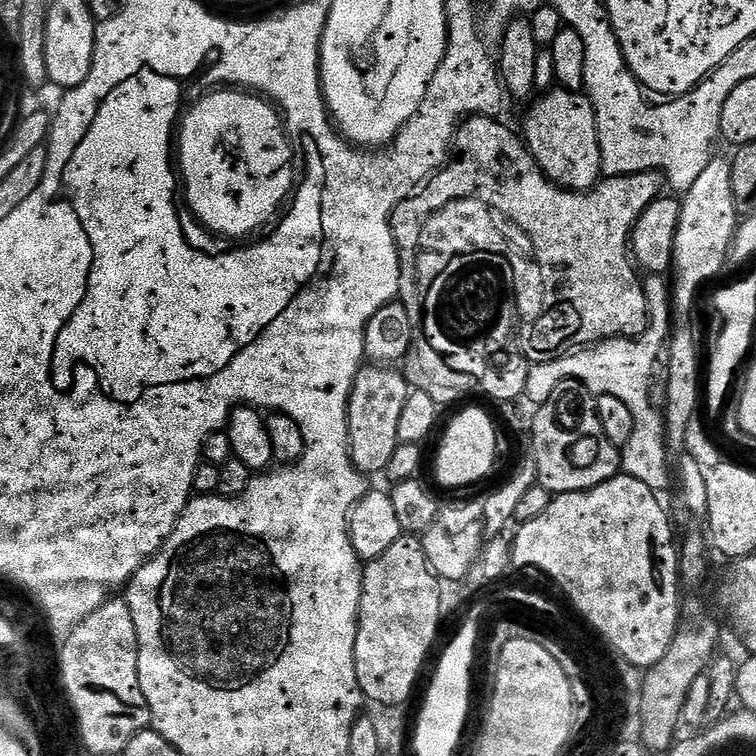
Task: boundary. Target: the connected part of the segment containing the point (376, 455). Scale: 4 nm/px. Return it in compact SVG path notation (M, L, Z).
M369 363L361 367L346 405L349 450L353 466L365 474L383 473L388 467L394 450L400 444L398 421L402 418L402 409L406 406L410 385L408 385L409 377L403 371L395 372L395 370L395 367L381 366L379 363Z

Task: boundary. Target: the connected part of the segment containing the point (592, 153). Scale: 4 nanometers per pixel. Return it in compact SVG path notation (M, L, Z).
M559 86L545 91L541 96L544 96L541 100L531 101L532 109L529 110L528 117L524 120L522 136L528 145L528 151L536 157L536 163L548 175L549 180L573 192L587 192L602 176L594 106L583 91L570 92L567 88Z

